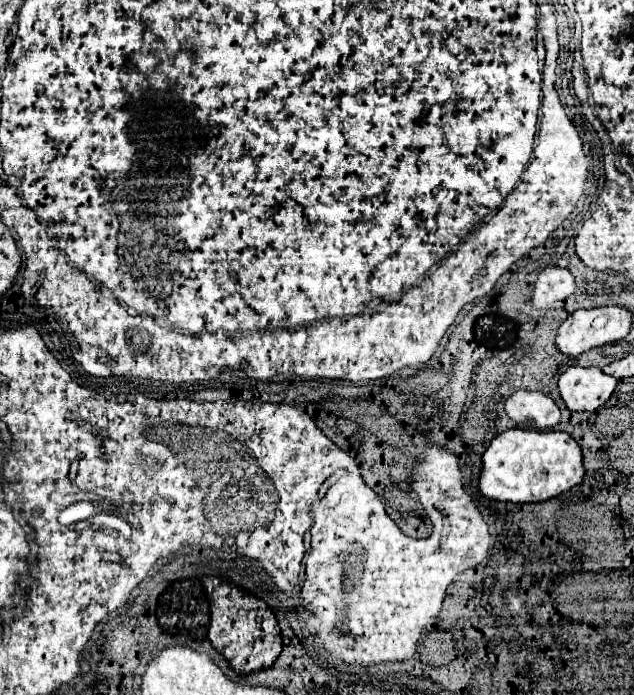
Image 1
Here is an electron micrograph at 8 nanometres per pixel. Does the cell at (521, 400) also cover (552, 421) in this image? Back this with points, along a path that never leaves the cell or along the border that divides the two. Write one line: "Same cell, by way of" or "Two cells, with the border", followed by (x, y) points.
Same cell, by way of (548, 423)

